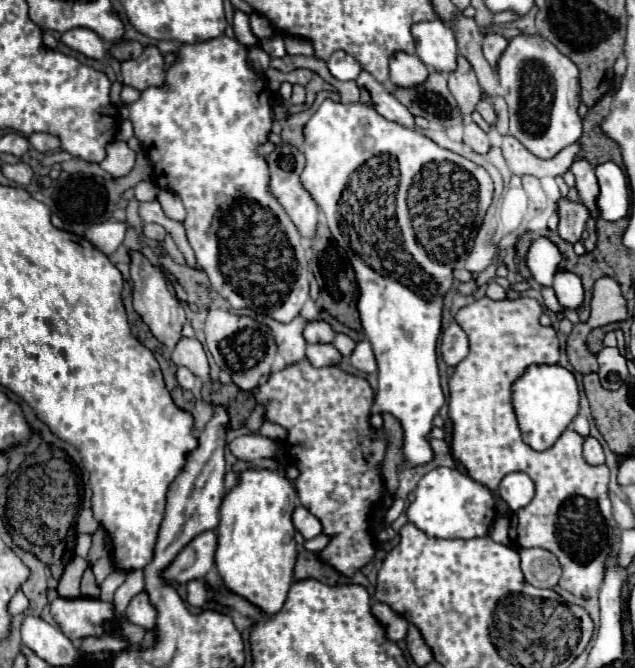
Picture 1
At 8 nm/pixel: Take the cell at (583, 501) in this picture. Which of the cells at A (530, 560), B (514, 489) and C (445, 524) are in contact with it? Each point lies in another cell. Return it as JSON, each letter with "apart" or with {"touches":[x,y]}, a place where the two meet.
{"A":{"touches":[551,553]},"B":{"touches":[529,477]},"C":{"touches":[480,483]}}

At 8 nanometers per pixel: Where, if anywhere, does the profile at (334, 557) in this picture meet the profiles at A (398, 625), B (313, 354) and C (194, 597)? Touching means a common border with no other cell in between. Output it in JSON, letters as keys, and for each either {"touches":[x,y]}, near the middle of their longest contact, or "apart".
{"A":"apart","B":{"touches":[320,367]},"C":"apart"}

